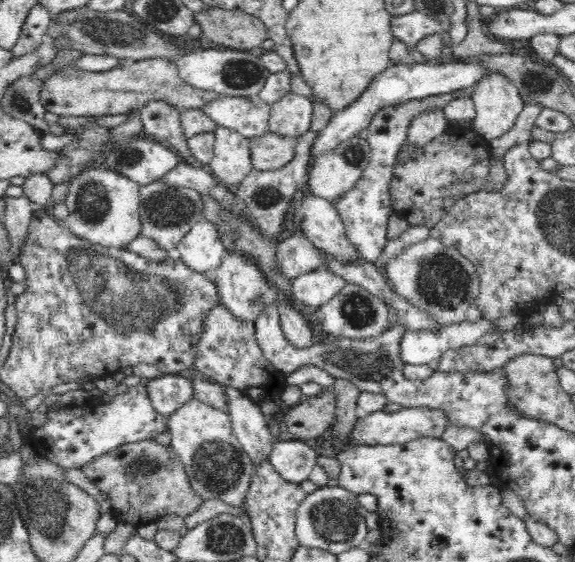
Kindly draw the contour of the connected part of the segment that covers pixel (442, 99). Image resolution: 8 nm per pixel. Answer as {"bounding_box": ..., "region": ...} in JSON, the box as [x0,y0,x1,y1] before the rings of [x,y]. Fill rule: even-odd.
{"bounding_box":[333,86,473,263],"region":[[[473,86],[458,89],[456,92],[422,97],[399,105],[384,107],[375,113],[370,121],[367,140],[371,146],[371,159],[369,159],[368,169],[365,169],[363,176],[351,191],[347,191],[341,199],[337,199],[333,203],[333,208],[335,208],[339,219],[343,220],[343,224],[345,224],[347,239],[353,242],[351,246],[357,248],[359,254],[368,262],[377,263],[388,240],[386,232],[388,219],[391,214],[395,213],[391,207],[391,198],[389,198],[389,185],[394,175],[395,158],[400,153],[401,145],[406,143],[408,137],[409,123],[421,111],[444,109],[449,101],[461,97],[461,95],[471,97]]]}

